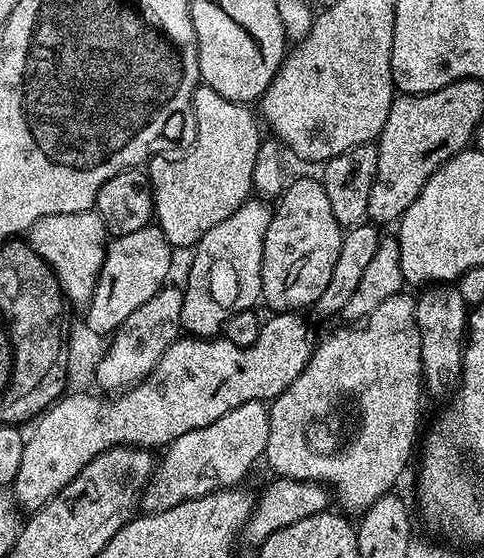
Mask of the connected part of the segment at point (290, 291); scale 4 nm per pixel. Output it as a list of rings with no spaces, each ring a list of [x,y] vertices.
[[[318,178],[288,182],[274,204],[263,242],[262,302],[267,302],[275,313],[299,313],[304,310],[302,307],[314,308],[321,293],[325,293],[325,285],[329,285],[329,277],[333,277],[343,232]]]

